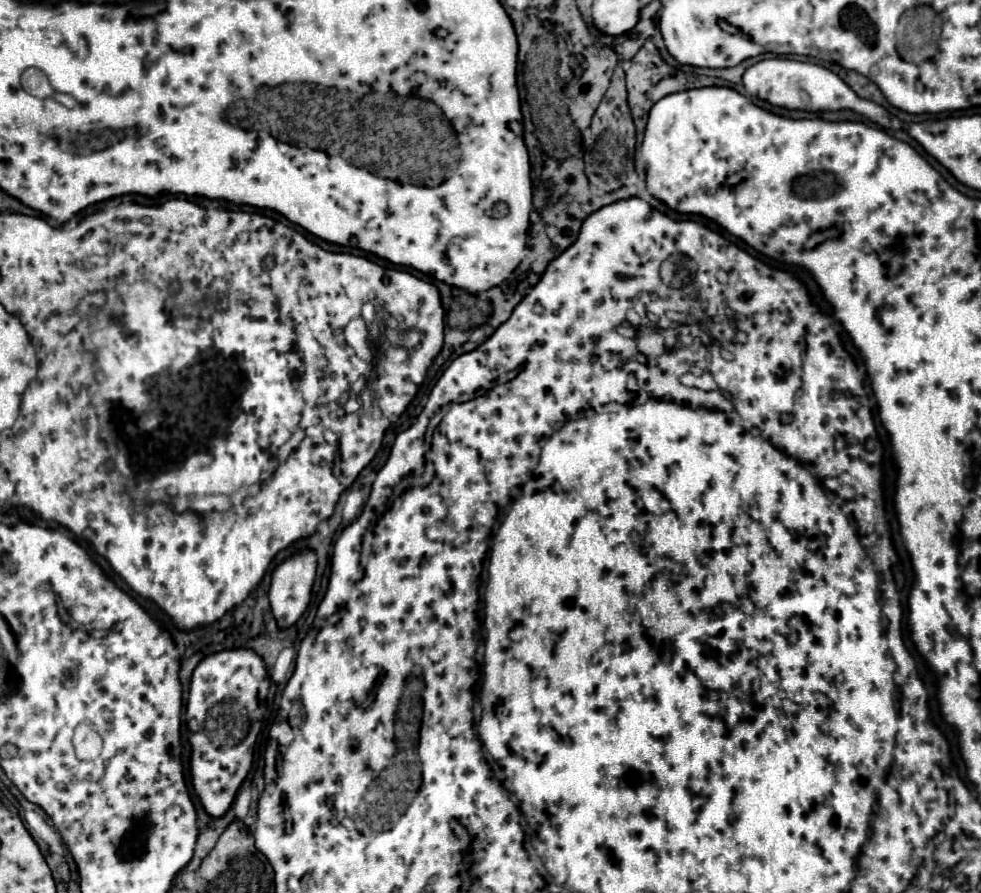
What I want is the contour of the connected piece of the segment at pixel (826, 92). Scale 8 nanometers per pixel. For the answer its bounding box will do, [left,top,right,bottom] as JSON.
[743,58,891,128]

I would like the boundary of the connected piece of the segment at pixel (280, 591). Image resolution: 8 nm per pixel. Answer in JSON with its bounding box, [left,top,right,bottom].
[269,548,317,628]

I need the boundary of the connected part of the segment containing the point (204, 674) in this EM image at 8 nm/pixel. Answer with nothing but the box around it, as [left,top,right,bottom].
[185,648,270,818]

